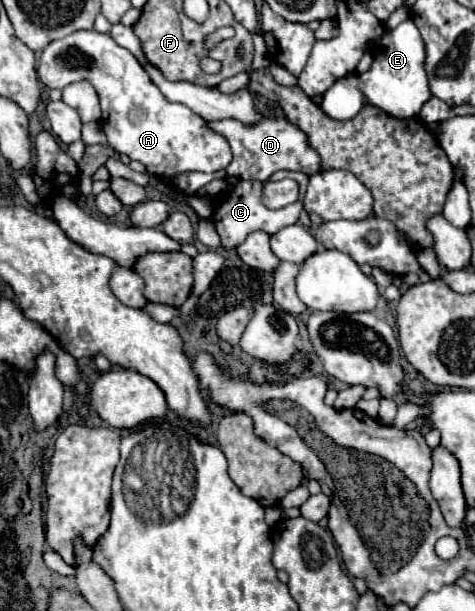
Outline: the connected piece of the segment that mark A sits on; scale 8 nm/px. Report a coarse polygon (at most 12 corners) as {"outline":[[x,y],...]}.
{"outline":[[110,35],[40,55],[50,89],[88,79],[110,147],[154,177],[220,171],[228,141],[170,103]]}

